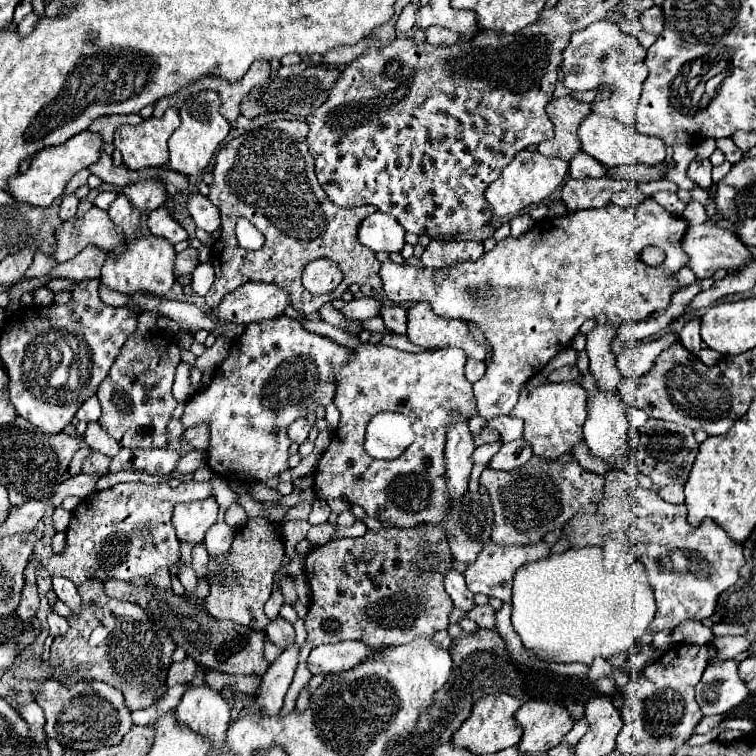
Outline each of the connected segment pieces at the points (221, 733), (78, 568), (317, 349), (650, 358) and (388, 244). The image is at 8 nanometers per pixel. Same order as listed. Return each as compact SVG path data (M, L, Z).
M190 685L176 709L178 721L190 731L212 741L212 751L220 749L230 723L230 705L208 685Z
M182 481L178 487L170 487L168 483L118 483L110 489L94 491L72 511L72 519L66 529L66 545L62 553L52 553L46 569L50 575L68 577L74 585L80 585L86 579L120 579L132 585L148 585L150 577L158 569L172 569L180 563L180 541L170 521L174 505L208 497L212 497L210 481Z
M286 315L262 323L250 323L230 347L228 357L214 369L212 381L186 401L180 421L184 427L194 427L198 423L208 425L210 447L206 451L206 459L216 475L246 483L268 481L288 469L286 461L290 455L290 439L286 429L296 419L306 417L316 407L328 405L334 399L334 373L350 359L350 355L354 355L352 349L346 349L328 337L306 331L296 319Z
M668 333L656 341L650 341L650 343L640 343L632 349L626 349L618 361L616 361L616 367L620 369L622 377L630 377L630 379L638 379L642 375L646 375L652 367L654 367L654 361L656 357L668 349L670 343L674 343L678 339L678 335L675 333Z
M376 211L374 215L370 215L362 221L358 239L368 249L374 249L374 253L378 253L378 251L400 253L402 247L406 245L404 233L406 231L402 229L402 225L390 213Z

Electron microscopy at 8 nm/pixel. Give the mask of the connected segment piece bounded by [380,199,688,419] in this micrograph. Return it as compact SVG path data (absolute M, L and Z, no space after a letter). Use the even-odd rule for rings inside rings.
M646 199L636 207L620 207L608 203L600 209L568 211L560 217L548 217L538 221L528 233L520 237L506 237L498 245L472 263L452 263L442 269L426 269L412 265L396 265L392 261L382 263L380 277L388 299L394 303L404 301L428 301L436 315L446 319L472 321L492 347L492 363L486 375L474 383L474 397L478 413L484 419L508 415L518 401L520 387L548 365L560 351L568 349L580 325L588 319L596 319L600 325L620 327L624 323L640 323L656 311L662 311L672 295L682 289L676 281L676 273L688 263L682 249L682 237L688 223L674 213L666 213L654 199ZM656 245L666 253L666 261L660 267L648 267L642 263L640 253L644 247Z

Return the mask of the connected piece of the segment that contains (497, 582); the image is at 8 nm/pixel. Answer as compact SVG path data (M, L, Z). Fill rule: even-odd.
M490 541L488 545L484 545L484 549L480 551L476 563L468 565L468 569L464 571L464 577L466 577L466 585L472 593L484 593L488 597L496 597L500 599L502 603L510 603L512 601L512 593L510 593L510 587L512 587L512 577L514 573L526 565L526 563L532 563L532 561L540 561L540 559L546 559L550 555L550 545L540 541L540 543L532 543L532 545L526 545L526 547L518 547L518 545L496 545L494 541Z

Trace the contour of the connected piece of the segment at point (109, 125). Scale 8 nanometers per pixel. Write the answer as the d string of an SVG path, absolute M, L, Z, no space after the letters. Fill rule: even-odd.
M130 113L130 115L106 115L106 117L98 117L96 121L92 121L90 131L100 133L100 135L104 137L106 143L112 143L114 129L120 127L120 125L124 125L124 123L138 125L138 123L142 123L142 117L136 115L136 113Z

